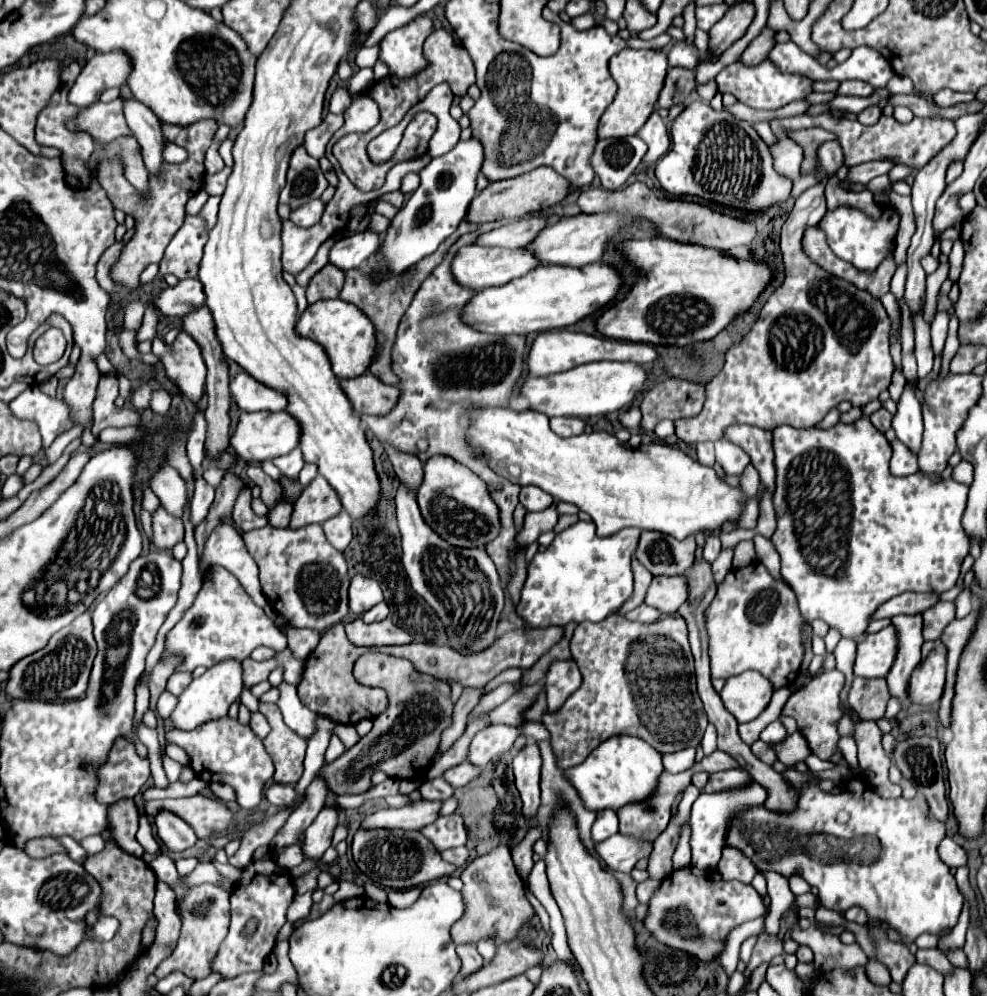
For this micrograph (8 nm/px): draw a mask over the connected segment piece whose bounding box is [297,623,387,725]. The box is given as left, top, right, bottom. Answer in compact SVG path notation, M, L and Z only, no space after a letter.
M333 625L333 629L327 629L321 637L319 645L311 651L311 655L305 661L303 677L297 685L299 699L305 707L313 709L315 713L329 717L333 723L357 723L363 717L377 717L387 709L387 693L385 689L373 689L367 685L361 685L353 673L351 663L357 659L355 653L365 653L373 649L365 647L353 647L343 631L343 625Z

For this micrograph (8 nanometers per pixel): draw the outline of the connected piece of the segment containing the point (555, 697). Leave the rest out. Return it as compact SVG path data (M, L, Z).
M575 659L551 661L543 681L547 691L549 711L557 711L565 703L565 699L577 689L577 685L581 685L581 673Z

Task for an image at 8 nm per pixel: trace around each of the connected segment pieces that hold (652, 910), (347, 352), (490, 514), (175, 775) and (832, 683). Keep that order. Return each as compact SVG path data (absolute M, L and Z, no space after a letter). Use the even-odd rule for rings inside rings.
M685 867L673 871L661 883L655 897L649 903L649 915L645 919L645 927L659 943L669 945L673 949L681 949L703 961L709 961L711 957L721 953L723 939L733 927L765 915L767 907L751 885L743 885L739 881L723 881L717 869L701 871ZM679 911L687 913L689 917L687 927L683 927L683 923L679 923L677 919L671 919Z
M325 299L307 307L307 311L297 321L297 331L301 337L309 337L321 343L331 359L333 373L339 379L353 379L365 375L369 371L369 361L373 361L373 353L377 349L377 331L373 323L365 319L361 309L349 305L341 299Z
M429 457L425 477L417 489L417 503L425 523L457 547L483 547L499 533L499 509L493 505L485 483L451 457Z
M163 755L163 769L165 769L167 779L169 779L171 783L173 783L173 781L177 781L177 779L181 777L181 773L183 773L183 765L179 765L179 763L171 761L167 755Z
M827 671L821 677L809 681L805 687L801 687L797 693L793 693L789 697L789 701L783 707L783 715L791 715L797 719L797 727L801 731L801 735L807 739L811 753L815 753L821 759L831 759L837 751L839 751L839 721L847 715L853 723L861 723L861 719L857 719L857 715L853 713L853 709L843 707L841 703L841 691L845 685L845 675L841 671Z

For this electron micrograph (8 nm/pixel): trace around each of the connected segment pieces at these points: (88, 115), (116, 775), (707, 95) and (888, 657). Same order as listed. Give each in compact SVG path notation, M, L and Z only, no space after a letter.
M115 99L111 103L93 103L79 111L77 119L73 121L73 129L87 131L95 143L111 143L117 137L133 135L129 133L125 115L123 115L123 99Z
M121 737L121 741L117 741L117 745L113 745L113 749L109 751L109 757L105 761L105 765L97 765L97 801L119 801L119 799L133 799L141 787L145 785L145 781L149 779L149 761L141 759L135 751L135 745L125 741L125 737Z
M709 81L709 83L705 83L705 85L697 85L695 91L699 93L699 97L701 97L703 101L711 101L711 99L715 97L715 93L717 93L717 83L715 83L715 81Z
M891 625L867 635L857 645L853 673L859 677L885 677L895 659L895 645L895 629Z

